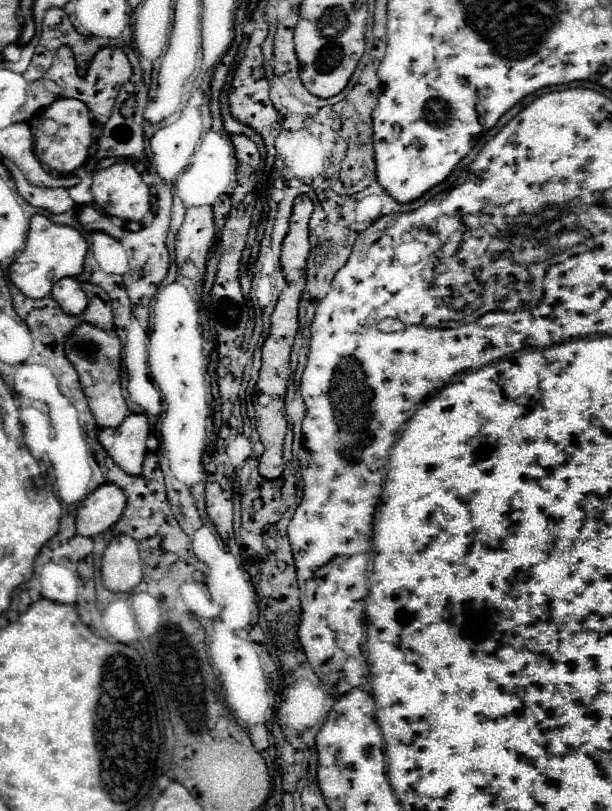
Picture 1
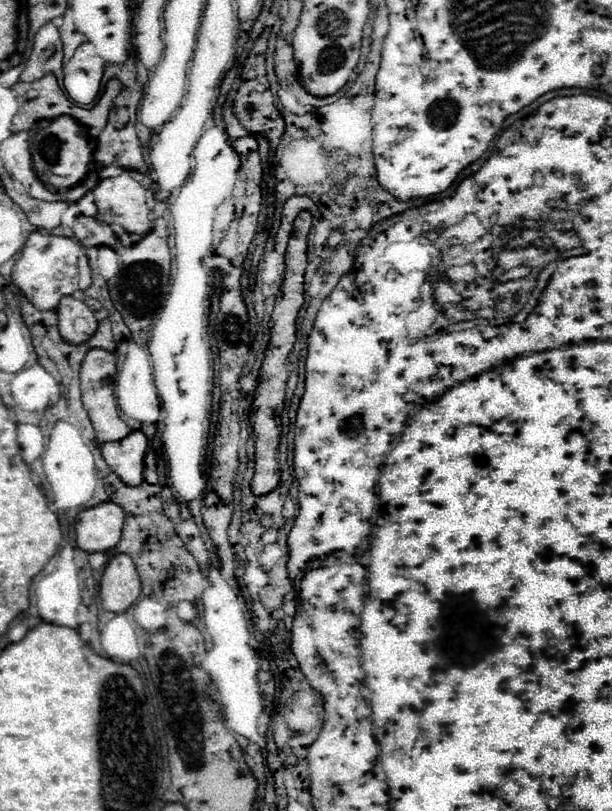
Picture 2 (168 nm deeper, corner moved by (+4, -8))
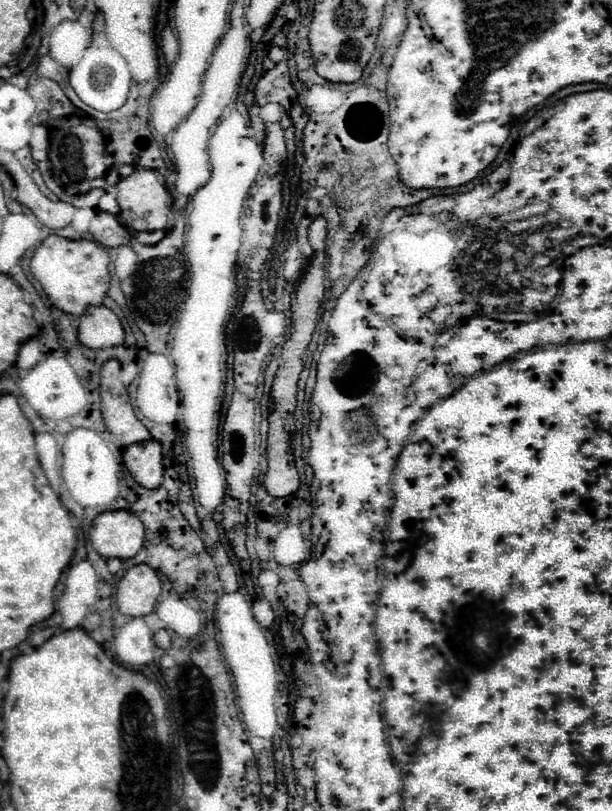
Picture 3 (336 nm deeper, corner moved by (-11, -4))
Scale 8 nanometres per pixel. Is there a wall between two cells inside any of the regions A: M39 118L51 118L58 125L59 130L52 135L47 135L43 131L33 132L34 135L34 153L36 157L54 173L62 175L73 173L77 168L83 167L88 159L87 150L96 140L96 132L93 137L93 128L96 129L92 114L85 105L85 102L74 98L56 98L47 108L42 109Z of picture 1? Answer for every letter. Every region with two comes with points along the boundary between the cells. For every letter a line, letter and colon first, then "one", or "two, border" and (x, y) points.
A: one

